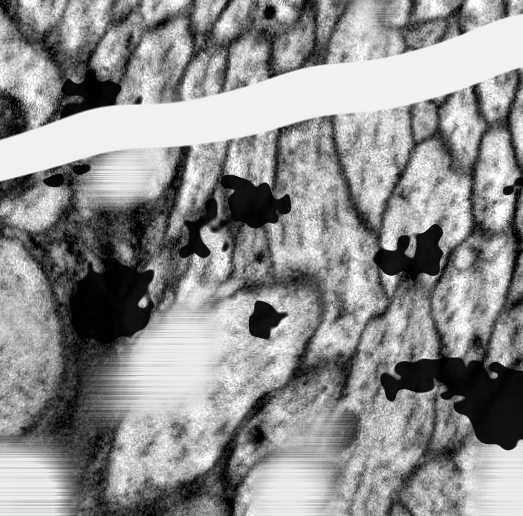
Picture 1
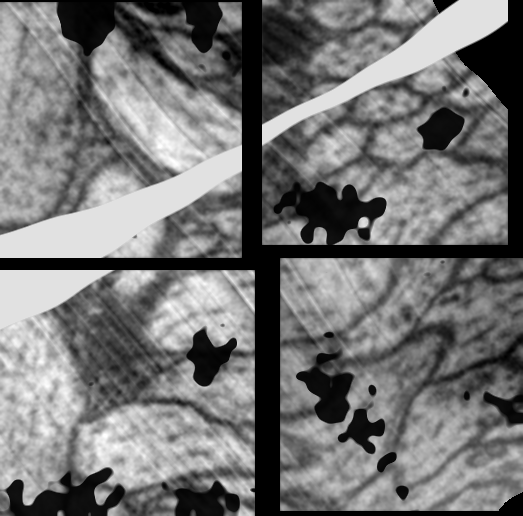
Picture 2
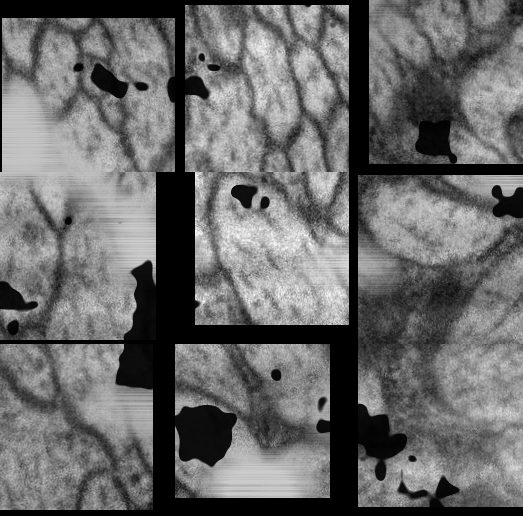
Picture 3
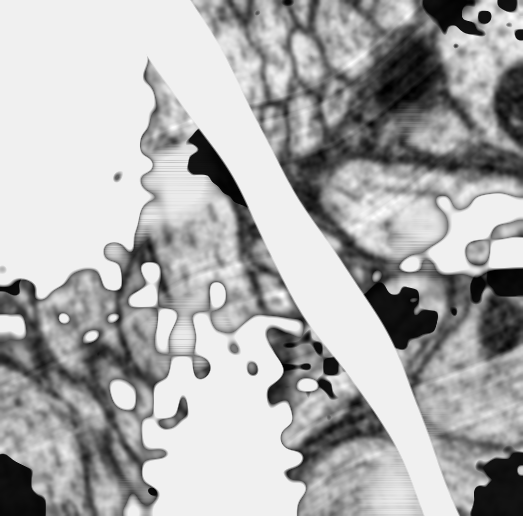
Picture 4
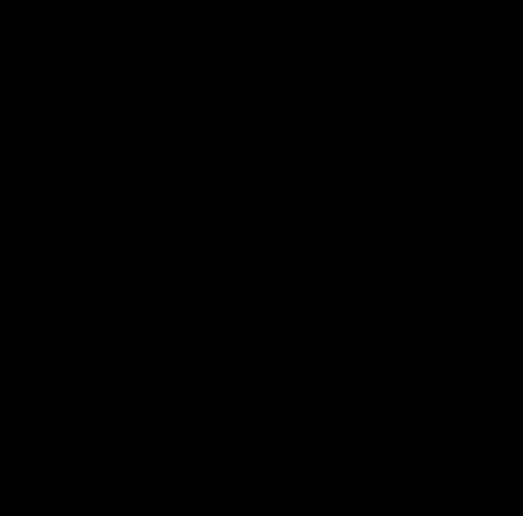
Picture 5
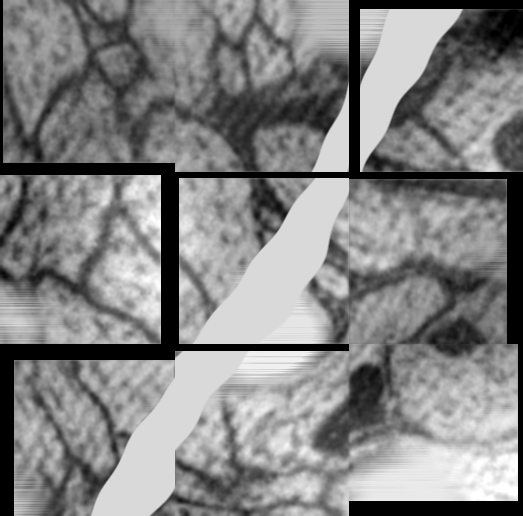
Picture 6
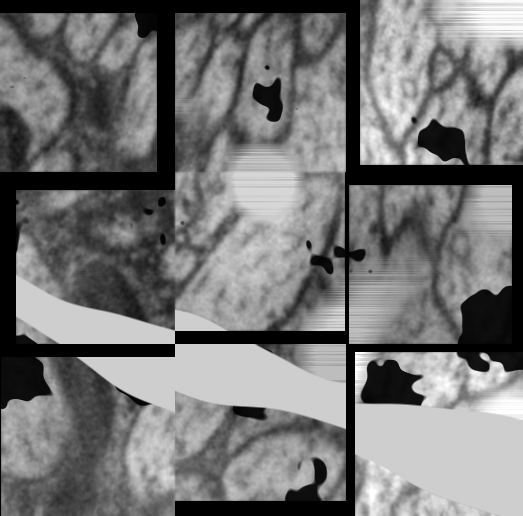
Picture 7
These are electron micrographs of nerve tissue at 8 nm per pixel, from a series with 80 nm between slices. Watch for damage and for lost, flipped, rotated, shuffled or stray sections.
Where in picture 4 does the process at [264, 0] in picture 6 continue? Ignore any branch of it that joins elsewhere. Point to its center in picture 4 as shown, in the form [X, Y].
[310, 67]

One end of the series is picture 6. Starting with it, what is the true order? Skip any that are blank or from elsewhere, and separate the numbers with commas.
6, 4, 2, 3, 7, 1

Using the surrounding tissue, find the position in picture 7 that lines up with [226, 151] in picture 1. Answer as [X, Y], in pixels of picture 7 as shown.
[224, 119]

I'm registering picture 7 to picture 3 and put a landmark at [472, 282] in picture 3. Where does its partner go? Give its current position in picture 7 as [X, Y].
[76, 277]

